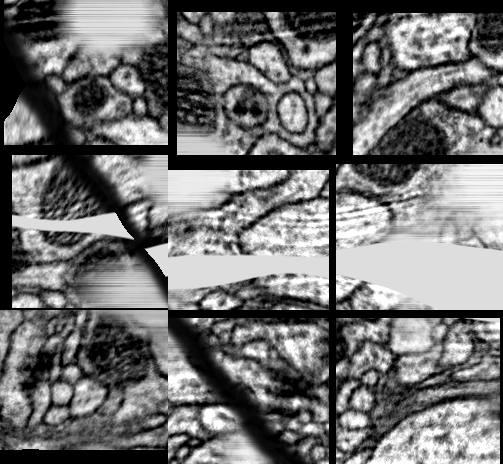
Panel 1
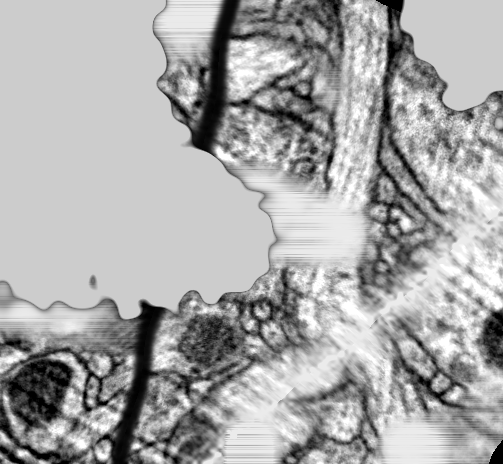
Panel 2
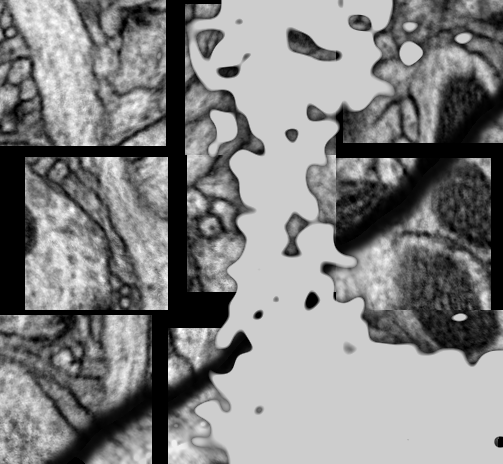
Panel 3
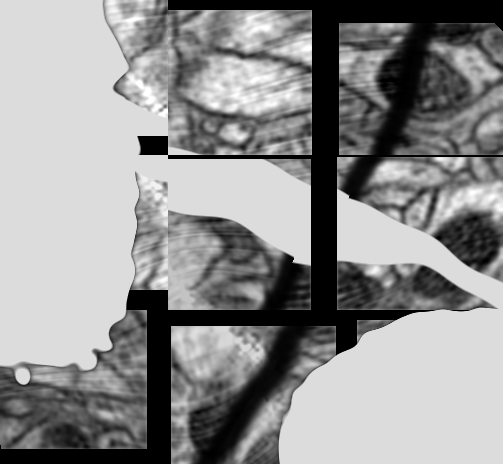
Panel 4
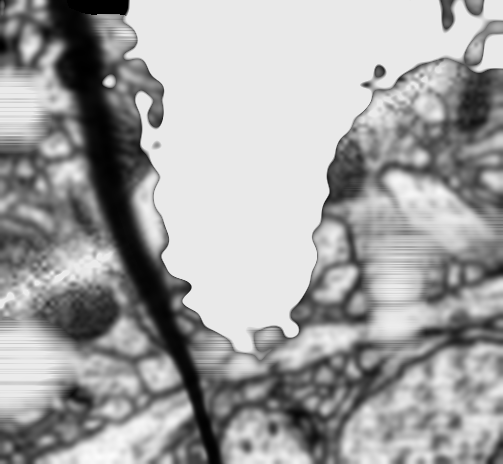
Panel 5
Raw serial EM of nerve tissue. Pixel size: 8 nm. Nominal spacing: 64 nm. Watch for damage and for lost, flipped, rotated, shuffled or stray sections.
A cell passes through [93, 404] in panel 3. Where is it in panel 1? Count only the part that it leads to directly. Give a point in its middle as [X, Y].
[413, 369]

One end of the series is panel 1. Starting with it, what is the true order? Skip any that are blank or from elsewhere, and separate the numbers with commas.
1, 4, 5, 3, 2

